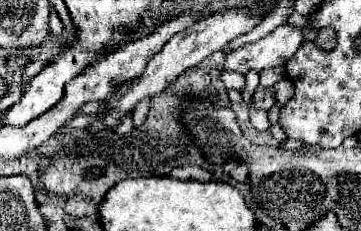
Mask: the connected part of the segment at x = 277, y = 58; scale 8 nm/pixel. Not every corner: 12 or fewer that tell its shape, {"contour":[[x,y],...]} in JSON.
{"contour":[[277,26],[225,56],[247,74],[283,66],[301,46],[301,26]]}

